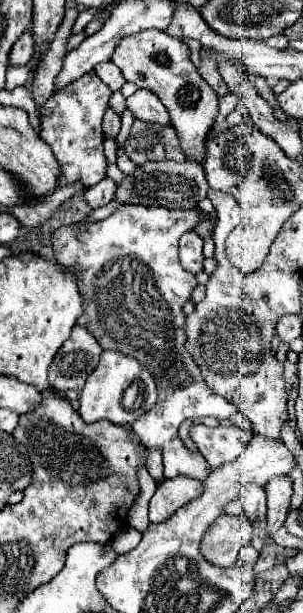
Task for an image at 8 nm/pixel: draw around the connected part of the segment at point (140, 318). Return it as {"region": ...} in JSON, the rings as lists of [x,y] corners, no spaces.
{"region":[[[120,206],[120,208],[116,208],[114,214],[110,214],[110,216],[108,216],[106,220],[102,220],[102,222],[88,222],[86,226],[84,226],[84,224],[74,224],[74,226],[62,226],[62,228],[58,228],[58,230],[52,234],[52,246],[54,246],[54,256],[56,256],[58,264],[60,264],[60,266],[66,266],[66,268],[74,268],[74,272],[76,272],[78,290],[80,290],[80,294],[82,294],[82,304],[84,304],[84,314],[78,318],[78,324],[80,324],[82,328],[86,328],[86,330],[98,340],[98,344],[102,346],[102,350],[116,350],[116,352],[122,352],[122,354],[128,354],[128,356],[136,358],[140,364],[144,364],[144,366],[150,370],[150,374],[152,374],[154,380],[156,380],[158,400],[156,400],[156,404],[154,404],[152,410],[148,410],[144,416],[140,416],[140,420],[136,420],[136,422],[132,424],[136,436],[140,438],[140,442],[142,442],[146,448],[160,448],[160,450],[162,450],[162,456],[164,456],[164,478],[186,476],[186,478],[204,480],[204,478],[210,474],[210,468],[208,468],[208,464],[206,464],[202,458],[200,458],[200,460],[194,460],[194,452],[188,452],[188,450],[186,450],[186,446],[184,446],[184,444],[180,442],[180,438],[178,438],[178,426],[180,426],[184,420],[188,420],[188,418],[194,420],[194,418],[212,416],[212,418],[224,420],[224,418],[230,418],[234,412],[238,412],[238,408],[236,408],[232,402],[224,400],[222,396],[214,394],[214,392],[206,386],[206,382],[204,382],[202,376],[200,376],[200,370],[198,370],[196,362],[194,362],[192,356],[184,350],[184,340],[186,340],[186,336],[184,336],[184,320],[186,320],[186,316],[184,316],[184,312],[182,312],[182,306],[188,302],[188,298],[190,298],[192,290],[198,286],[198,282],[196,282],[194,274],[190,274],[188,270],[184,270],[182,264],[180,264],[180,260],[178,260],[178,240],[180,240],[180,236],[182,236],[184,232],[188,232],[188,230],[192,230],[192,228],[196,226],[196,220],[198,220],[198,210],[196,210],[196,208],[194,208],[194,210],[168,210],[168,208],[162,208],[162,206],[150,206],[150,208],[144,208],[144,206]]]}

